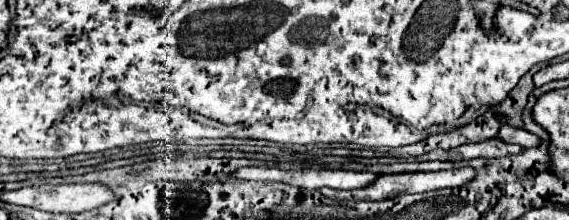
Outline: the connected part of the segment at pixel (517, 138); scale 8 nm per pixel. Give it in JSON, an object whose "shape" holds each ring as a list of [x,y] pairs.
{"shape":[[[503,126],[499,130],[499,138],[505,140],[505,142],[511,142],[511,144],[519,144],[523,148],[529,148],[529,146],[539,146],[541,144],[541,138],[537,138],[535,134],[527,132],[525,128],[511,128],[511,126]]]}

